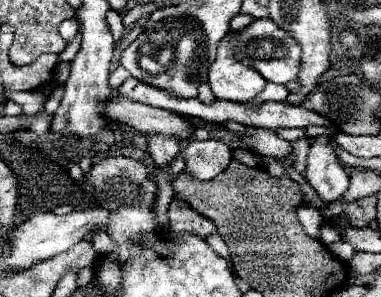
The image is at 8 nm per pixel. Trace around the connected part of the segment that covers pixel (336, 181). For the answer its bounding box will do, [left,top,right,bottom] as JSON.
[304,136,350,204]

